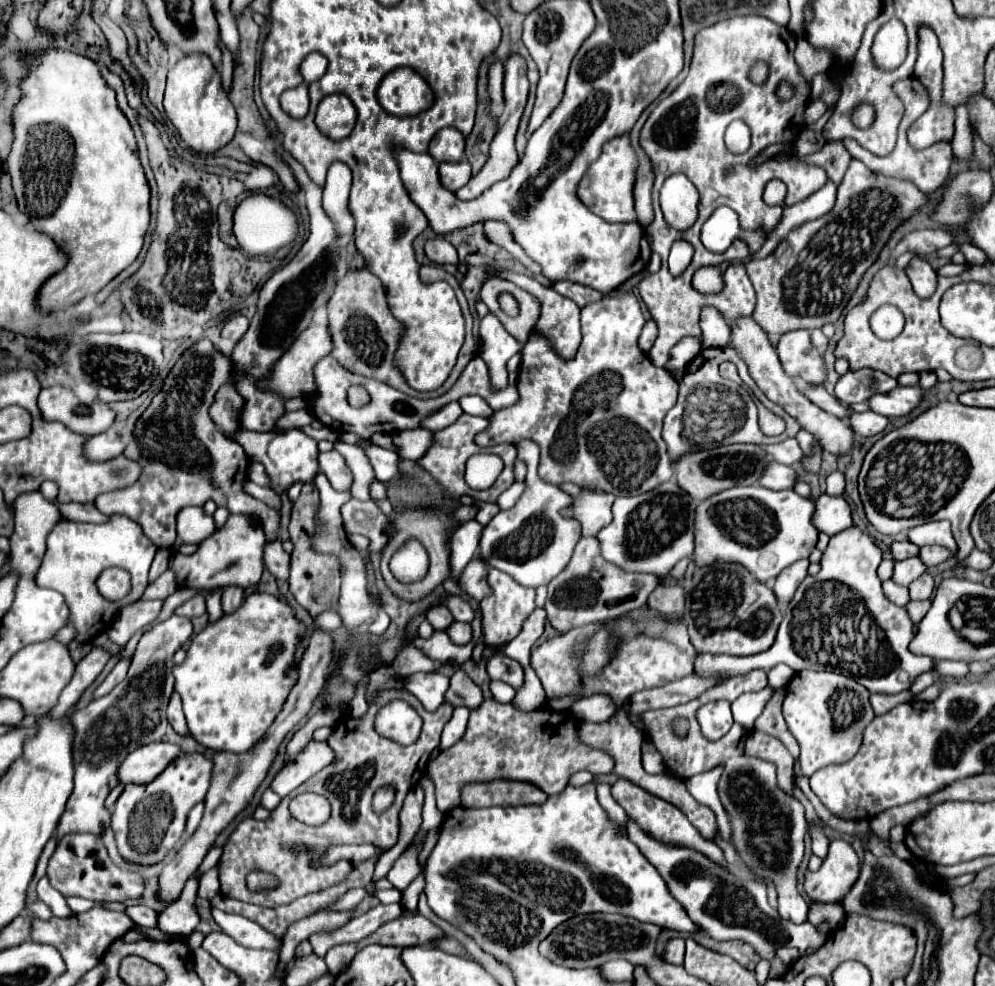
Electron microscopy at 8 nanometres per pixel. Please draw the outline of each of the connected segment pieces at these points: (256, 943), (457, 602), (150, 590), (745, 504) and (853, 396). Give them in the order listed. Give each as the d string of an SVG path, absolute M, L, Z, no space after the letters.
M213 909L213 917L217 921L217 925L229 935L233 937L239 945L243 947L251 947L251 949L281 949L279 939L275 935L271 935L269 931L265 931L261 925L255 925L253 921L245 919L245 917L235 917L235 915L227 915L219 909Z
M447 595L445 597L445 607L451 611L451 615L453 615L455 621L469 623L473 619L473 609L463 599L459 599L455 595Z
M171 570L164 572L156 581L149 584L142 595L142 600L160 599L165 600L178 588L175 573Z
M757 485L725 489L697 505L695 513L695 549L691 561L697 567L715 561L737 563L749 569L757 581L775 579L785 567L807 559L817 545L819 531L811 523L815 503L799 497L793 489L773 491Z
M857 369L847 371L835 383L835 397L841 403L859 403L867 401L873 393L887 393L897 387L897 379L875 371L875 369Z

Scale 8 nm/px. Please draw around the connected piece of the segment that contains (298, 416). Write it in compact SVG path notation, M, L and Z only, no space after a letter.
M301 409L301 411L291 411L291 413L285 413L277 425L273 427L273 431L287 431L287 429L297 429L297 427L303 427L303 425L311 425L313 423L313 413L309 409Z

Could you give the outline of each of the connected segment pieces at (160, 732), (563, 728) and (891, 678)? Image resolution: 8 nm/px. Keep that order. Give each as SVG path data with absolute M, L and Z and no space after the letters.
M171 615L169 619L153 625L141 635L127 677L109 695L93 699L85 709L73 713L73 725L77 729L73 743L75 789L67 801L63 819L57 825L59 839L75 831L91 831L101 835L109 827L109 811L105 809L105 799L109 795L107 781L117 773L121 761L127 757L127 753L131 753L131 749L161 741L165 735L165 707L173 693L173 653L181 649L191 635L193 623L189 617Z
M493 699L483 701L471 711L463 737L429 761L427 775L435 783L439 811L449 811L461 803L459 791L465 783L485 783L493 781L493 777L509 777L531 781L547 795L555 795L565 789L571 773L611 773L613 759L603 751L579 743L575 737L575 725L577 721L567 719L565 711L557 713L551 709L535 709L521 713L511 703L503 705Z
M849 527L831 537L821 557L821 571L815 577L805 577L785 617L779 625L775 643L761 655L733 657L701 653L695 661L695 673L745 675L751 669L769 671L785 663L793 671L833 671L853 677L871 693L901 693L927 671L933 671L931 657L913 655L909 643L915 637L915 625L905 609L885 599L877 567L881 563L881 549L859 527Z

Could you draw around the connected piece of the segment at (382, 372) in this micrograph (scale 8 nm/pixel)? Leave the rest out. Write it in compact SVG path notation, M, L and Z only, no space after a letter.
M353 269L343 279L339 279L335 285L335 293L327 303L327 313L329 313L327 325L329 325L329 333L333 341L331 355L351 373L385 381L387 385L417 399L439 397L447 391L447 389L437 389L435 393L419 393L419 391L407 389L405 379L391 367L391 355L397 347L397 337L401 329L395 317L391 315L381 281L371 271Z

